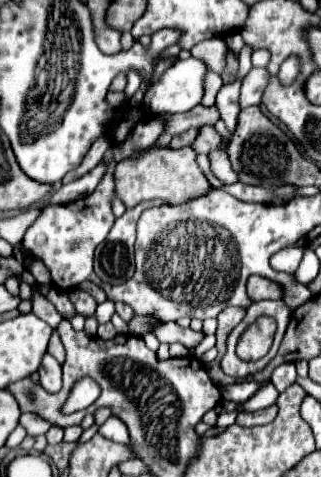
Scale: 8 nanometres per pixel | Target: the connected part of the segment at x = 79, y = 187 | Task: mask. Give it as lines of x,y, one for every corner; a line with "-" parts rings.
99,163
93,171
89,171
89,173
87,173
87,175
83,175
81,179
77,179
77,181
73,181
73,183
63,185
63,187
61,187
53,197
51,197
49,205
51,205
51,203
67,203
67,201
79,199
81,195
91,193
91,191
93,191
93,187
97,187
99,177
103,177
103,171
105,171
105,167
103,167
103,163

